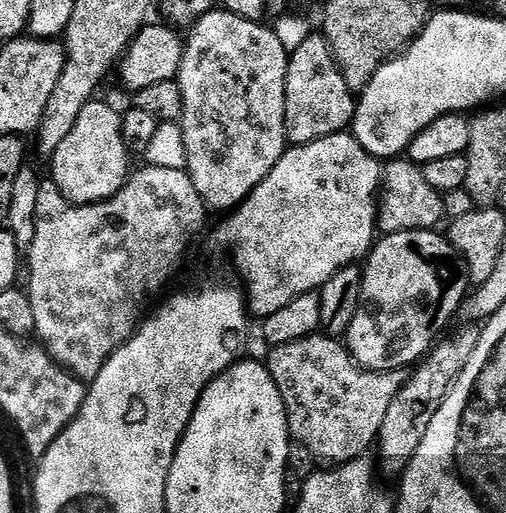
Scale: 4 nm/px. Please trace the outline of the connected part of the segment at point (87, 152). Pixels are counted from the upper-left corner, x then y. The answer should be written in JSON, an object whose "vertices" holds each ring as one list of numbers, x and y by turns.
{"vertices":[[91,102,87,106,83,106,83,114,79,114,79,119,75,122,71,134,67,134,67,138,63,138,59,150,55,150,55,154,51,158,51,164,53,164,51,183,69,199,71,204,98,204,100,200,109,200,123,187,131,175,131,167,129,168,131,154,123,142,121,133,122,113,116,112,109,104,97,103]]}

